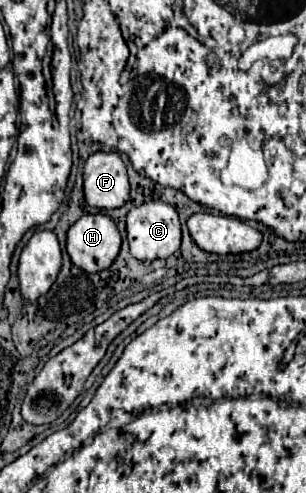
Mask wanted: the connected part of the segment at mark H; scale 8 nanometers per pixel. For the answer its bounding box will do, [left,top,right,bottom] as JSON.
[66,214,120,272]

